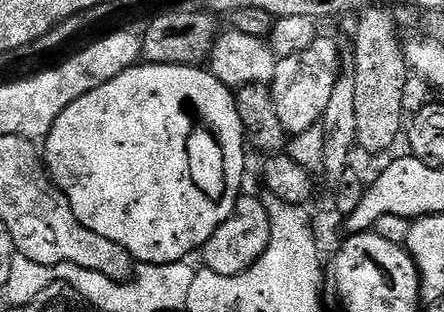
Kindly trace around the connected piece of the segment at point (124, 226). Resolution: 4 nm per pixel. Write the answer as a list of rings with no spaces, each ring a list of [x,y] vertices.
[[[137,63],[131,69],[122,71],[110,83],[82,95],[58,119],[54,119],[54,127],[42,141],[42,160],[52,182],[66,195],[78,223],[82,227],[90,227],[94,235],[102,235],[102,239],[110,239],[110,243],[118,243],[118,247],[126,247],[133,262],[146,265],[165,265],[175,261],[184,261],[192,252],[203,250],[205,243],[230,219],[237,199],[242,196],[240,189],[244,185],[244,145],[246,138],[242,119],[238,115],[236,93],[221,86],[208,71],[198,71],[195,65],[149,65]]]

